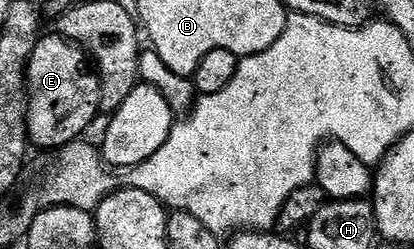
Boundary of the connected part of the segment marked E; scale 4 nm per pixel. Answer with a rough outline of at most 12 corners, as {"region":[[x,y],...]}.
{"region":[[44,34],[27,66],[27,138],[63,149],[91,127],[99,76]]}

